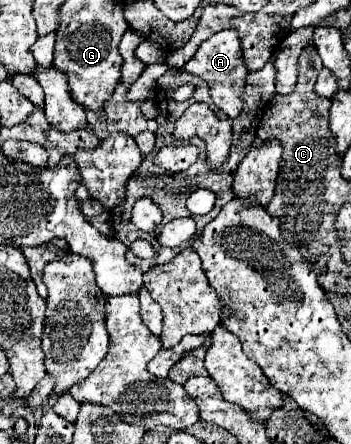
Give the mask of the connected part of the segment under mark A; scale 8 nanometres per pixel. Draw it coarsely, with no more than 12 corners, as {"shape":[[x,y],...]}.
{"shape":[[237,30],[207,38],[183,66],[207,80],[231,118],[243,110],[249,68]]}

